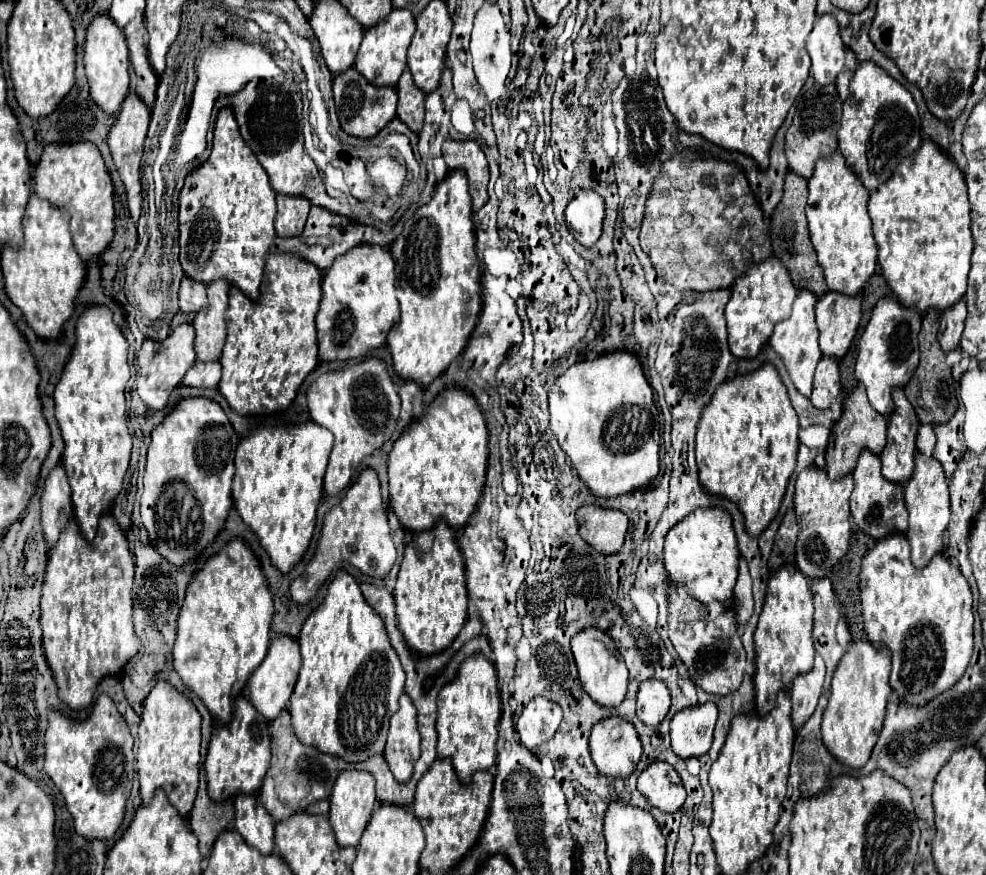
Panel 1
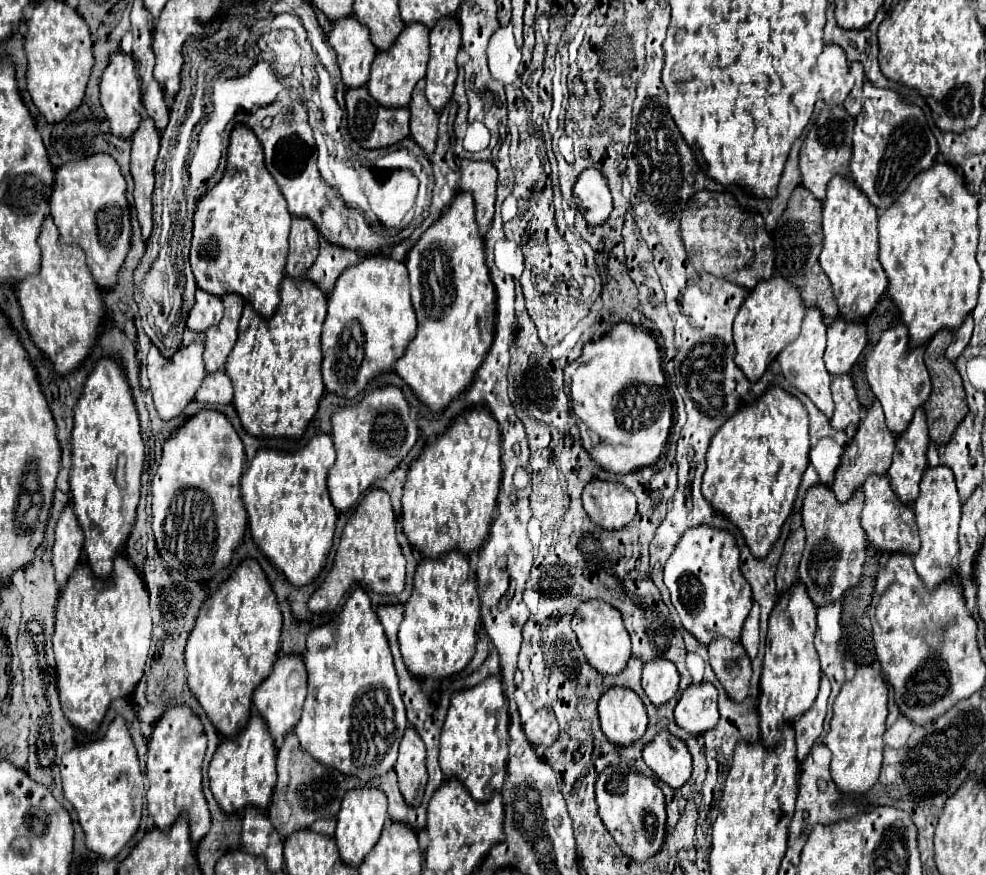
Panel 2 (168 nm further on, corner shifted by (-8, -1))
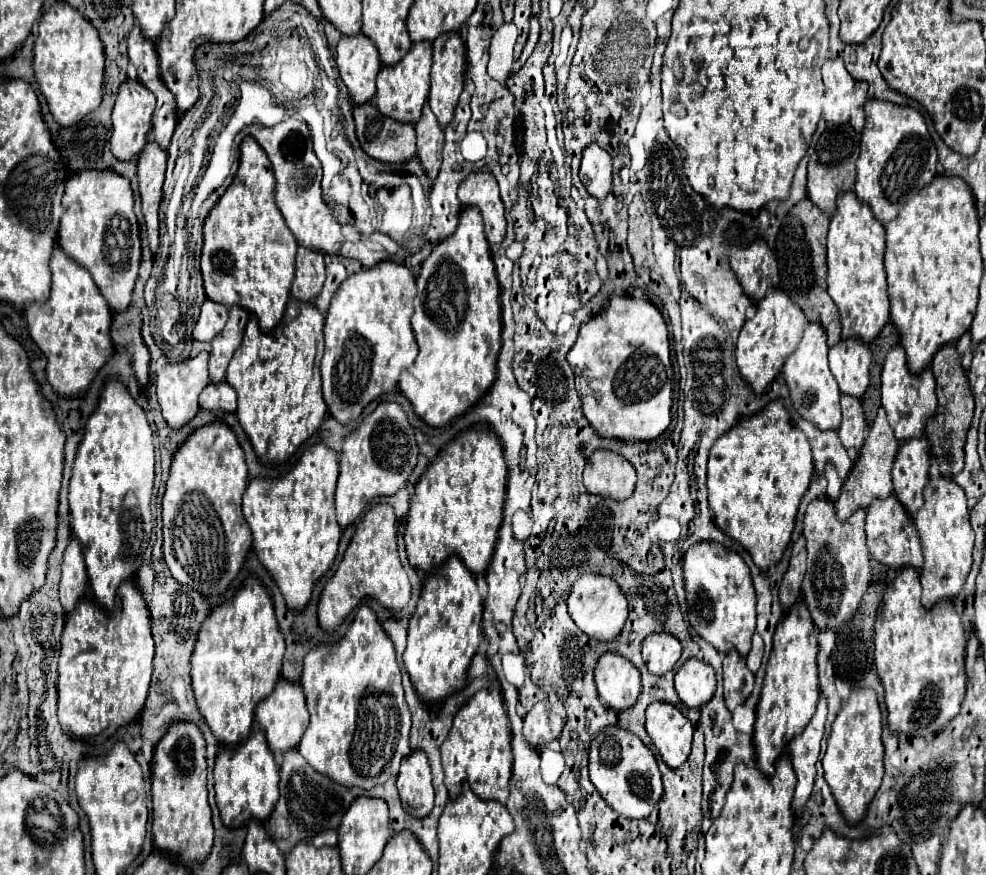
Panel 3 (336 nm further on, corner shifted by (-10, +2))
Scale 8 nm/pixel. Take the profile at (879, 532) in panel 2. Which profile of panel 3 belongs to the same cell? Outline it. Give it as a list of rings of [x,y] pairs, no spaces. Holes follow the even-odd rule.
[[[889,495],[887,499],[875,499],[867,507],[867,547],[869,553],[883,565],[891,569],[901,569],[905,565],[911,565],[915,569],[923,567],[923,555],[921,555],[921,543],[919,543],[919,533],[915,531],[913,519],[905,511],[905,507],[899,503],[895,495]]]

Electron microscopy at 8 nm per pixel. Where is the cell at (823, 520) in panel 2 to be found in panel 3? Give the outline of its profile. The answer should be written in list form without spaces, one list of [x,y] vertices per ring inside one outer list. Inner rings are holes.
[[[827,497],[813,499],[805,511],[803,535],[807,539],[807,573],[803,579],[803,599],[817,629],[837,629],[849,621],[869,587],[871,563],[863,527],[865,509],[857,509],[847,521],[839,521],[835,505]]]

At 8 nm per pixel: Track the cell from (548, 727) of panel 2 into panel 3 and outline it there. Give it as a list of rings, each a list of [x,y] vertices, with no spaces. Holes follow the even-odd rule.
[[[539,701],[527,715],[525,715],[525,727],[523,735],[529,745],[541,747],[549,745],[553,739],[557,739],[563,731],[563,711],[565,707],[557,701]]]

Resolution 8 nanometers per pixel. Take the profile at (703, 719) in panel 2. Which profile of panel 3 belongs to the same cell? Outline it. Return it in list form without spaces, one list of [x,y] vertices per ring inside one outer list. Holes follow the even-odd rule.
[[[689,659],[675,675],[675,691],[689,709],[703,709],[715,693],[715,671],[711,665]]]

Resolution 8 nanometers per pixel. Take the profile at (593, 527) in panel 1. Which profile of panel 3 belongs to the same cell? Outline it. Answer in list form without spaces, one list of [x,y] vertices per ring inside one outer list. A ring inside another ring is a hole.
[[[597,451],[585,465],[583,483],[591,495],[623,501],[635,491],[635,469],[625,457],[617,453]]]

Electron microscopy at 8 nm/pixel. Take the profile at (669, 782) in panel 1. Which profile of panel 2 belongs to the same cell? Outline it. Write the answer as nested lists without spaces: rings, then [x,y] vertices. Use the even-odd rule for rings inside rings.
[[[667,730],[655,734],[643,748],[643,760],[657,774],[659,780],[667,782],[673,790],[679,790],[691,778],[691,754],[679,736]]]

